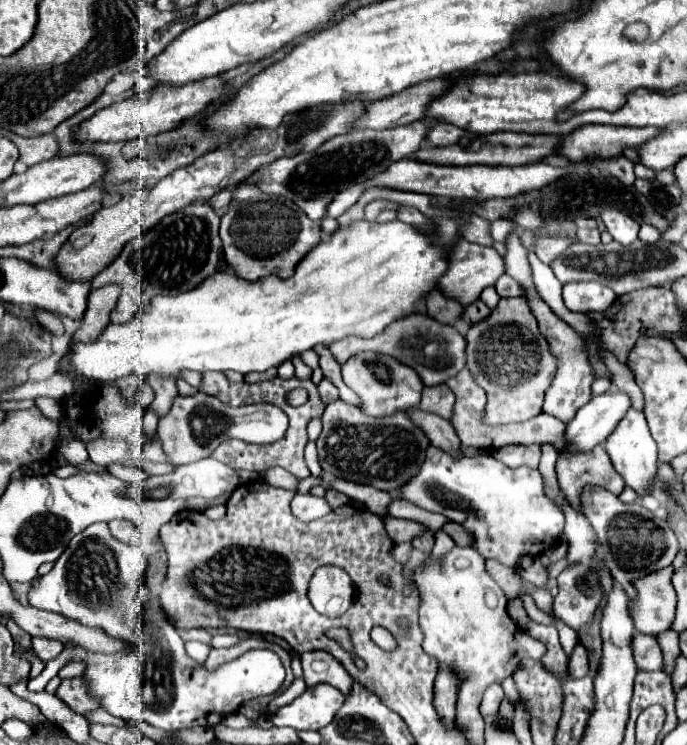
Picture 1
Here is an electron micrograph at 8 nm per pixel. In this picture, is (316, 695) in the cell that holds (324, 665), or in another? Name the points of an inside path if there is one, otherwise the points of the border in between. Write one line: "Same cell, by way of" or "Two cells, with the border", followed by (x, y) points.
Two cells, with the border (308, 687), (316, 686), (320, 683), (331, 684), (331, 686), (338, 688), (346, 697)

